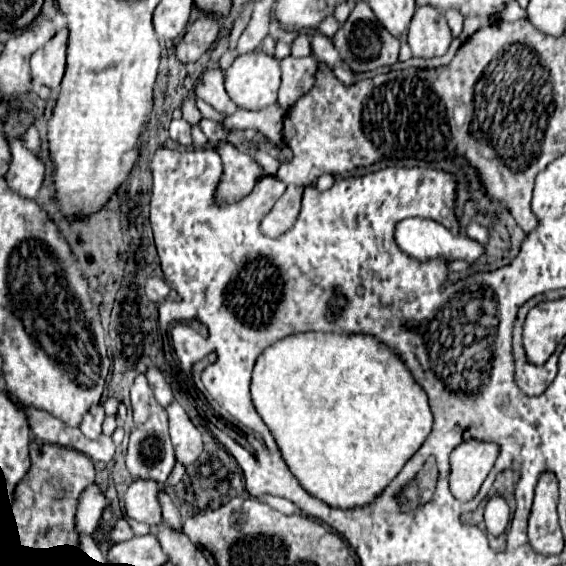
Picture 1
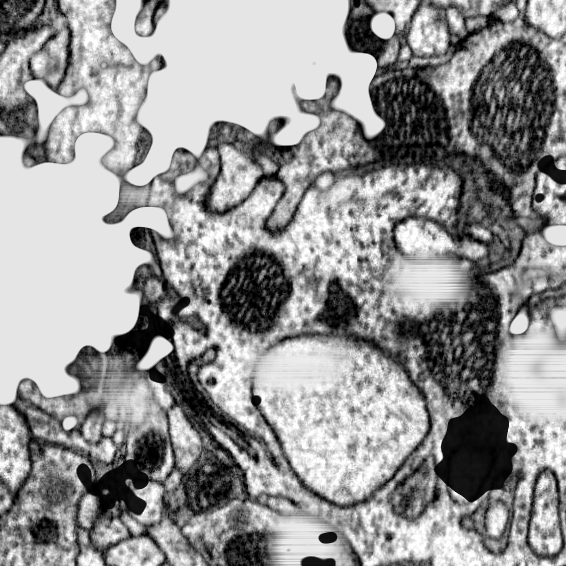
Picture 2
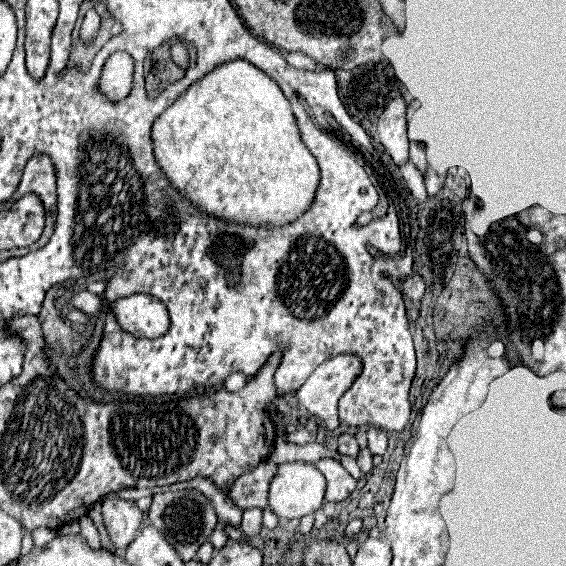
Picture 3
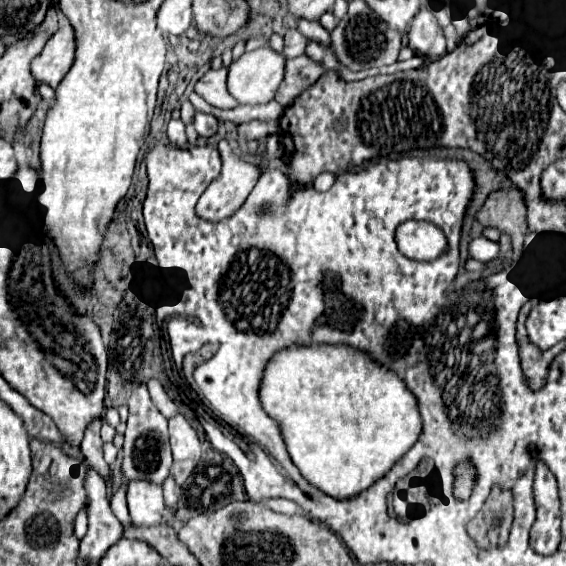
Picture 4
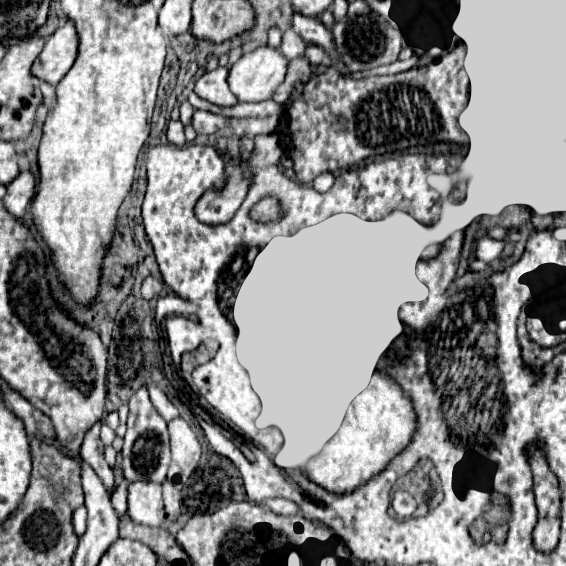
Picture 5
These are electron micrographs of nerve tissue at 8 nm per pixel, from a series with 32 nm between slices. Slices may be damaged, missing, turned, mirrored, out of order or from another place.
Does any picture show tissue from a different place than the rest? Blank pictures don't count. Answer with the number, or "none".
none

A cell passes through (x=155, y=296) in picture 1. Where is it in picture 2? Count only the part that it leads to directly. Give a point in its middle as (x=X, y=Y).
(x=155, y=291)

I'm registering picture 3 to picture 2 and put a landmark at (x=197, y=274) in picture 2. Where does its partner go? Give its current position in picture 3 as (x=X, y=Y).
(x=368, y=298)

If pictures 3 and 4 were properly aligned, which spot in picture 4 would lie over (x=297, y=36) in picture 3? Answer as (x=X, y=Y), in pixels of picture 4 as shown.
(x=288, y=530)

